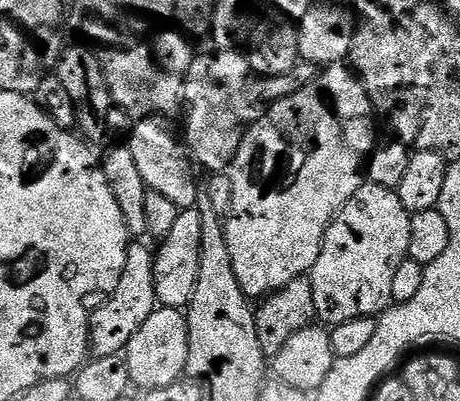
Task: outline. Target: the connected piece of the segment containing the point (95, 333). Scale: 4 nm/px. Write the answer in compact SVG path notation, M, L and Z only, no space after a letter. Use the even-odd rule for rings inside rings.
M132 241L126 253L126 269L122 273L122 281L118 281L118 289L114 289L103 300L101 307L92 307L88 316L88 346L95 357L110 357L123 352L128 346L130 337L146 325L146 317L154 313L158 306L154 289L154 251L144 241Z

